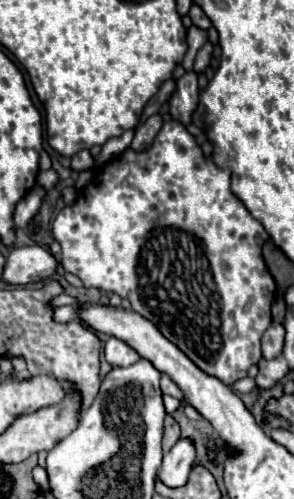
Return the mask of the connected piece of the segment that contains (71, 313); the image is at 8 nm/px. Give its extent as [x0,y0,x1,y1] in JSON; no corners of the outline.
[54,306,78,322]

